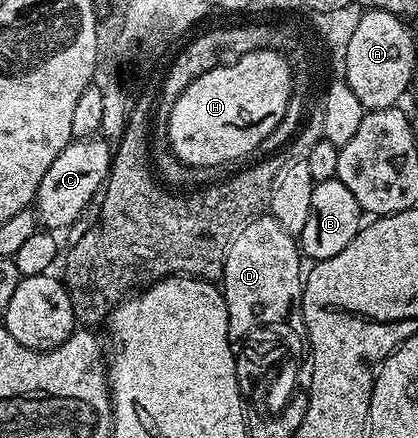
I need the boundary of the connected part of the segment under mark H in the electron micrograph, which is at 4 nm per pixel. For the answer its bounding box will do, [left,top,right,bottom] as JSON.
[168,50,295,167]

